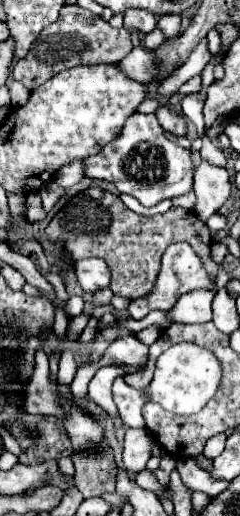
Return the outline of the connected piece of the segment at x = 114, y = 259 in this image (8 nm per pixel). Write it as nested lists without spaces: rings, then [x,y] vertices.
[[[92,186],[70,198],[68,204],[48,224],[46,234],[52,242],[66,246],[66,250],[74,254],[74,260],[92,256],[102,258],[112,272],[110,290],[116,296],[124,296],[130,300],[148,296],[154,290],[162,254],[174,242],[188,242],[202,258],[202,266],[206,268],[206,272],[210,272],[212,278],[216,278],[218,272],[218,264],[210,258],[210,230],[200,218],[196,220],[194,212],[172,206],[166,214],[158,214],[154,218],[138,216],[128,210],[118,196],[104,192],[98,186]]]

